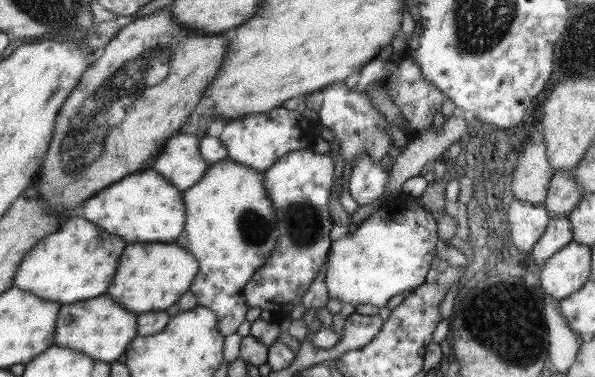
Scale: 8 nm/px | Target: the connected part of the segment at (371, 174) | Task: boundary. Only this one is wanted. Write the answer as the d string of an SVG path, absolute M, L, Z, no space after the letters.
M362 153L351 167L348 190L352 200L362 206L378 200L386 183L386 172L381 169L379 163L374 163L366 153Z

